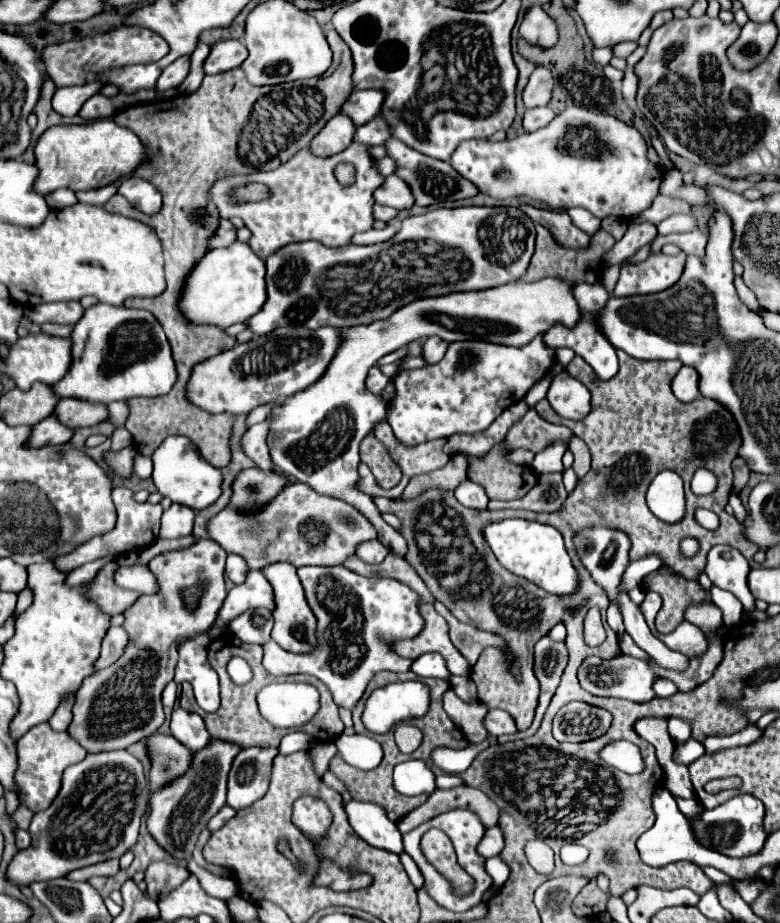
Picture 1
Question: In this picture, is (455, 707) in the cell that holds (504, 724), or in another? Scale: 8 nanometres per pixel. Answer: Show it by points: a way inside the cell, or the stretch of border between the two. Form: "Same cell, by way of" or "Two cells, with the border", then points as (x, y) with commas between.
Two cells, with the border (490, 709), (487, 712), (487, 715), (484, 717), (483, 726), (485, 727), (485, 730), (487, 730), (487, 732), (490, 734), (491, 738)

